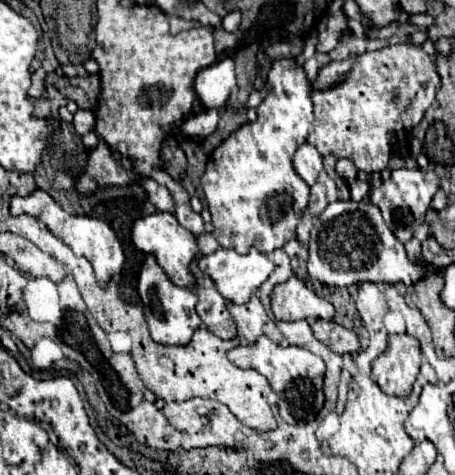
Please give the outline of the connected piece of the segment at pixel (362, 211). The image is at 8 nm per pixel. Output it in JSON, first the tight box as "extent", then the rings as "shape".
{"extent":[307,200,427,286],"shape":[[[337,200],[329,204],[313,224],[307,270],[311,278],[327,286],[351,286],[357,282],[415,284],[421,280],[423,268],[427,268],[425,262],[413,264],[407,260],[403,244],[393,236],[383,222],[379,208],[369,200]]]}

